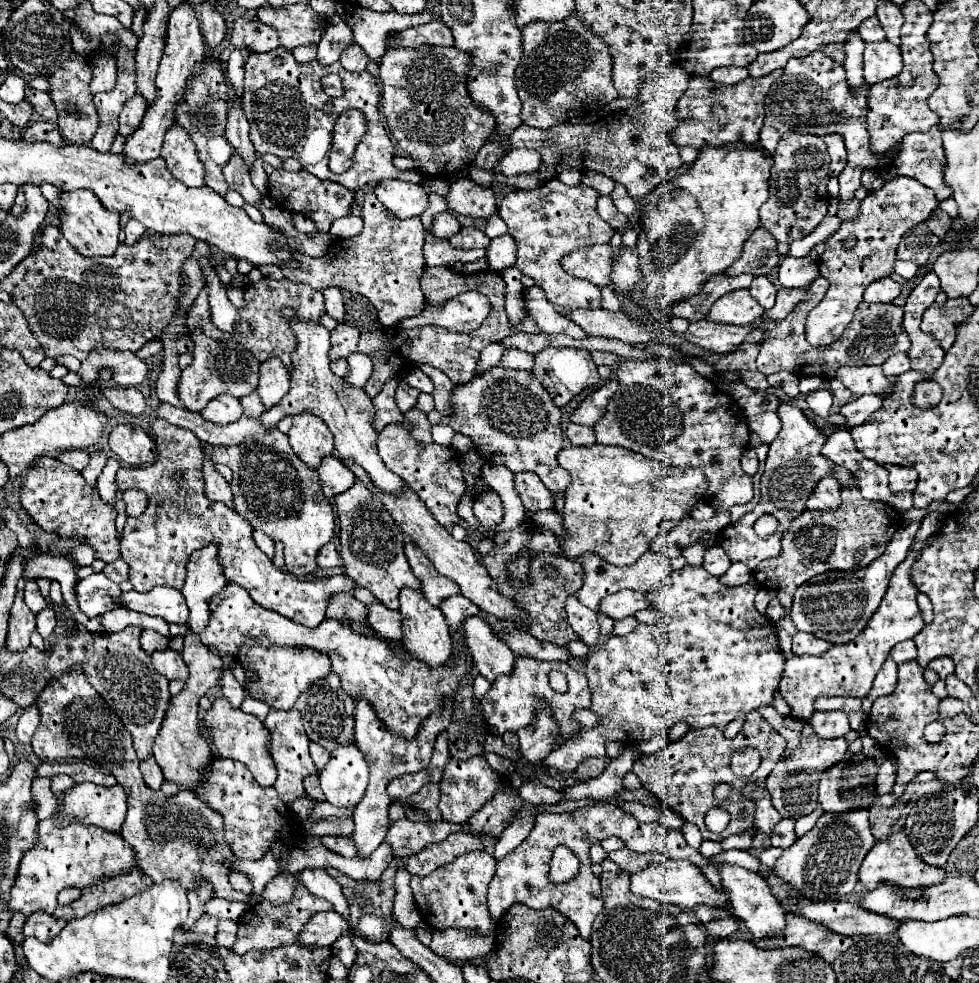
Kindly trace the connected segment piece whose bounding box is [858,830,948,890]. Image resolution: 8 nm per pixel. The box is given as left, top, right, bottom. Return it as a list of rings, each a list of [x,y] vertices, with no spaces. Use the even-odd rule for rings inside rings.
[[[900,830],[892,836],[888,836],[886,840],[880,840],[874,844],[874,848],[868,852],[868,856],[864,858],[862,866],[860,866],[860,882],[864,884],[866,890],[876,888],[878,882],[888,882],[888,884],[898,884],[898,886],[924,886],[924,884],[940,884],[942,880],[946,880],[946,870],[944,868],[936,868],[936,866],[928,866],[926,862],[922,862],[914,848],[910,848],[910,842],[906,838],[906,834]]]

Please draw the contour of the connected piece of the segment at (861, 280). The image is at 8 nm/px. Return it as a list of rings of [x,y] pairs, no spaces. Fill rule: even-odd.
[[[896,176],[888,180],[880,190],[868,192],[864,202],[860,204],[858,220],[842,222],[840,230],[828,238],[826,252],[820,256],[820,276],[830,282],[830,288],[806,318],[806,340],[812,346],[828,346],[842,336],[854,316],[854,310],[862,302],[862,292],[866,290],[866,286],[894,272],[900,238],[916,224],[928,220],[928,216],[936,208],[938,202],[934,198],[934,192],[906,176]],[[848,236],[854,236],[858,240],[856,248],[850,252],[842,248],[842,240]]]

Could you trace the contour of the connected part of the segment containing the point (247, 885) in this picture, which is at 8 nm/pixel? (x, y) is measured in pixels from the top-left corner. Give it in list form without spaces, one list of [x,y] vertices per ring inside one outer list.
[[[234,872],[230,876],[230,884],[236,888],[236,890],[242,890],[246,894],[252,894],[252,882],[248,880],[248,876],[244,876],[244,872]]]

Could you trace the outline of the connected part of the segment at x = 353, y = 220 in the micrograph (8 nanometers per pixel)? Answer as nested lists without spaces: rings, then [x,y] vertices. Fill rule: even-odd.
[[[346,216],[346,218],[340,218],[332,224],[330,228],[330,236],[336,240],[336,238],[350,238],[354,234],[358,234],[362,230],[362,218],[360,216]]]

